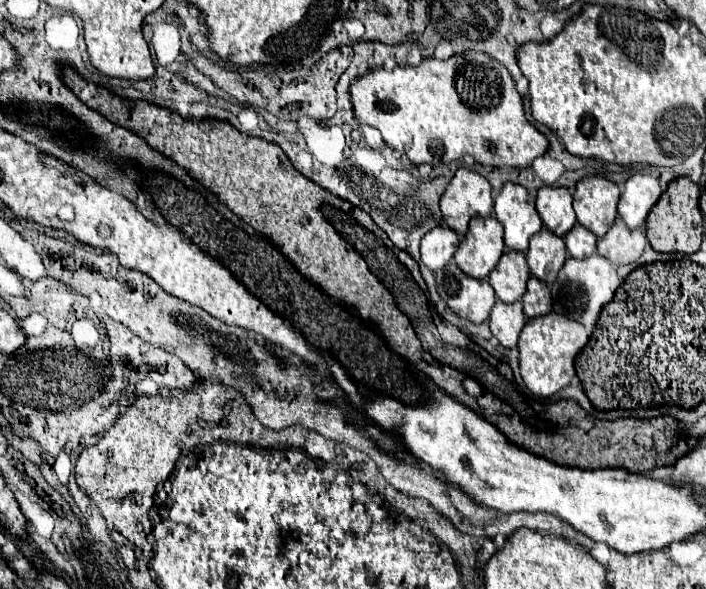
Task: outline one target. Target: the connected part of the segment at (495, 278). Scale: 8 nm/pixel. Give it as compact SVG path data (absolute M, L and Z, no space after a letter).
M507 250L495 270L489 274L489 284L503 302L517 302L525 294L529 280L529 266L525 254Z

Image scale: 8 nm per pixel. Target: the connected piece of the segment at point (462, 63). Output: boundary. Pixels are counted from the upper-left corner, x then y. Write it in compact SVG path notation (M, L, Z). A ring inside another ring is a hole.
M463 52L449 60L425 58L419 66L397 66L387 72L383 68L371 70L357 78L351 86L351 102L357 122L373 126L381 132L385 144L405 154L415 166L427 162L431 166L459 160L463 154L471 154L483 166L495 168L527 168L537 156L543 156L549 148L547 138L525 118L523 98L515 90L513 78L505 66L493 60L485 52Z

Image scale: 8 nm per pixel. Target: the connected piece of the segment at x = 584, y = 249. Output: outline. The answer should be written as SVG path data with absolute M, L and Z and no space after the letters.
M575 224L571 232L565 236L565 244L571 258L585 258L595 252L597 236L593 236L593 232L589 232L585 226Z

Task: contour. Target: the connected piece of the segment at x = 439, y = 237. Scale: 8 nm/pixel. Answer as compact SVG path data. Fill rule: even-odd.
M437 226L429 230L421 240L421 262L429 270L441 270L455 254L459 244L459 236L447 228Z

